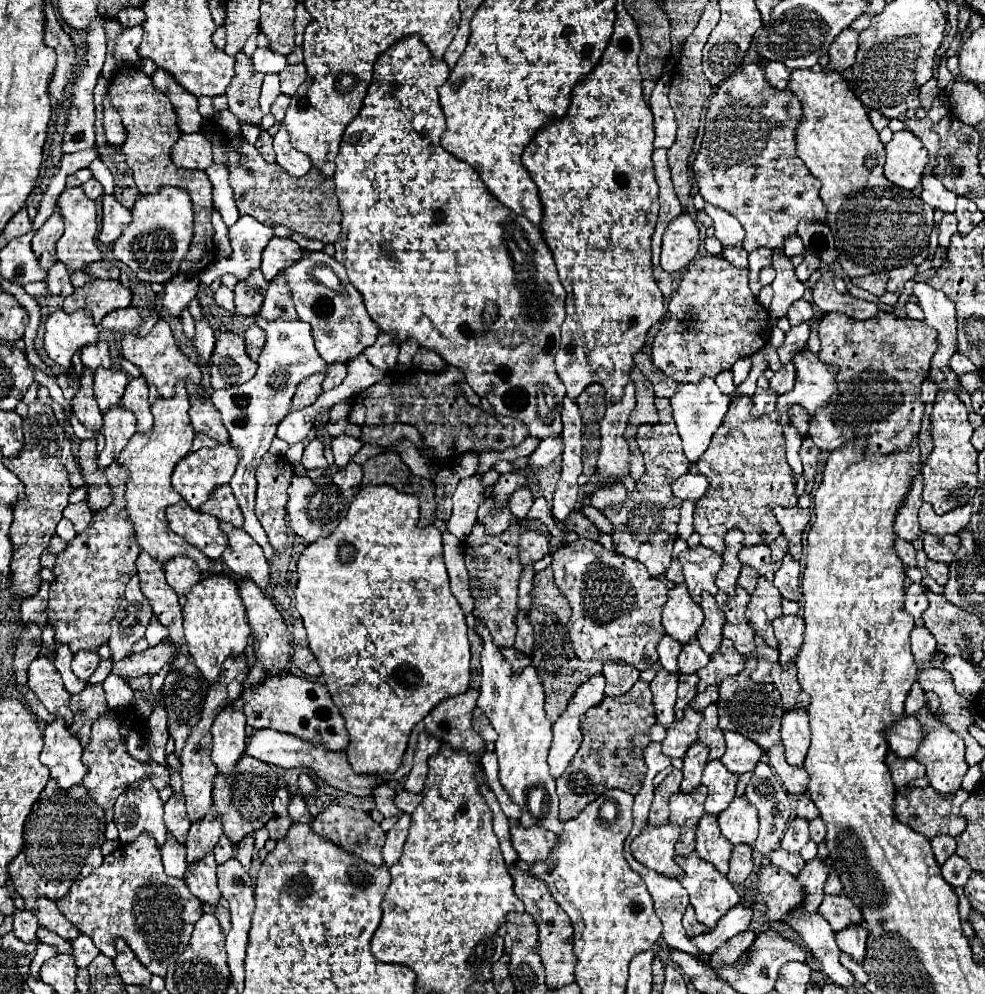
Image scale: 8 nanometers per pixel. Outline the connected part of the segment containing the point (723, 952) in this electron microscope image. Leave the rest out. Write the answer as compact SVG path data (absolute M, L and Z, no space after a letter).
M749 929L749 931L739 933L737 937L729 939L725 945L721 945L721 949L717 949L717 953L713 953L713 957L709 961L711 967L721 969L721 965L733 965L741 957L741 953L747 949L747 945L751 945L753 937L755 937L755 931Z

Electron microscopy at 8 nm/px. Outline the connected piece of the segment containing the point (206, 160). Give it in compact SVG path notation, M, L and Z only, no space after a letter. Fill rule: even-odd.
M183 133L171 149L171 161L183 169L207 169L213 163L211 141L201 133Z

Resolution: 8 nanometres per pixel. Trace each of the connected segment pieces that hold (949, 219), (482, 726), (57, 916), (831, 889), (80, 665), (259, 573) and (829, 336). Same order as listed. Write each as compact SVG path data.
M953 213L945 215L941 225L939 225L939 233L941 233L941 239L947 239L947 241L939 241L941 247L949 247L949 237L957 231L957 217Z
M475 707L475 711L473 711L473 729L475 729L485 741L495 741L495 739L497 739L497 733L495 733L493 725L489 723L489 719L485 717L485 713L483 713L479 707Z
M39 897L37 899L39 907L37 907L37 917L39 917L39 925L57 933L59 937L67 939L67 941L73 941L79 937L79 929L75 925L71 925L63 915L61 911L57 909L55 901L51 899L45 899L45 897Z
M831 871L827 877L827 883L825 883L825 893L827 895L839 895L841 891L843 891L843 887L841 887L839 875L837 875L837 871Z
M79 651L75 657L73 657L73 673L77 679L81 681L89 681L89 677L95 673L99 665L99 655L93 653L93 651Z
M221 523L221 529L229 537L229 547L223 553L225 565L241 579L253 579L263 591L271 585L269 575L269 563L265 561L265 553L261 547L257 547L257 541L253 541L243 529L233 527L231 523Z
M879 311L873 319L853 321L845 313L825 313L819 321L821 351L819 359L827 365L837 365L839 393L831 397L829 405L821 409L821 419L809 419L809 435L821 451L833 451L849 441L865 439L865 457L889 455L905 451L919 433L923 403L919 399L921 383L929 375L929 361L937 351L937 331L917 319L899 319L893 313Z

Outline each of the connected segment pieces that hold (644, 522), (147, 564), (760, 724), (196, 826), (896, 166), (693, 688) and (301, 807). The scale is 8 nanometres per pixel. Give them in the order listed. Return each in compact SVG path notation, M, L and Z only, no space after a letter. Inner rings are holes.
M657 399L657 403L659 403L661 421L655 425L641 425L635 435L645 459L643 477L637 481L635 491L627 495L627 501L619 507L617 513L615 507L607 507L603 511L603 515L615 527L613 531L613 541L617 545L615 551L641 561L651 573L651 577L659 577L669 569L673 543L677 541L677 523L679 523L679 507L681 507L681 501L671 493L671 481L687 473L691 467L691 463L683 453L677 425L673 425L671 407L667 405L667 399L663 401Z
M145 551L137 557L137 569L141 579L141 591L151 601L155 617L169 629L169 639L177 647L177 657L173 661L173 667L187 665L191 661L187 649L185 649L185 635L183 635L183 615L181 605L177 601L177 593L167 585L163 563L153 561Z
M747 659L745 669L733 677L727 677L719 685L719 727L725 731L735 731L741 733L743 737L749 737L755 741L763 751L769 751L773 745L781 743L781 717L783 717L783 707L781 707L781 697L779 691L775 689L773 683L761 685L751 681L751 673L757 667L757 659Z
M211 809L203 821L193 823L189 829L187 841L185 841L189 867L193 867L197 861L201 861L201 857L205 857L205 853L213 851L213 847L221 835L223 835L221 819L215 809Z
M907 129L897 131L885 149L885 177L899 187L915 189L927 165L927 149L921 145L917 135Z
M679 675L679 699L675 705L675 717L677 719L683 717L683 709L697 695L697 683L699 683L697 675Z
M293 795L293 797L291 797L289 817L291 817L295 823L309 823L309 821L311 821L311 815L309 815L307 805L305 805L305 801L303 801L301 795Z

